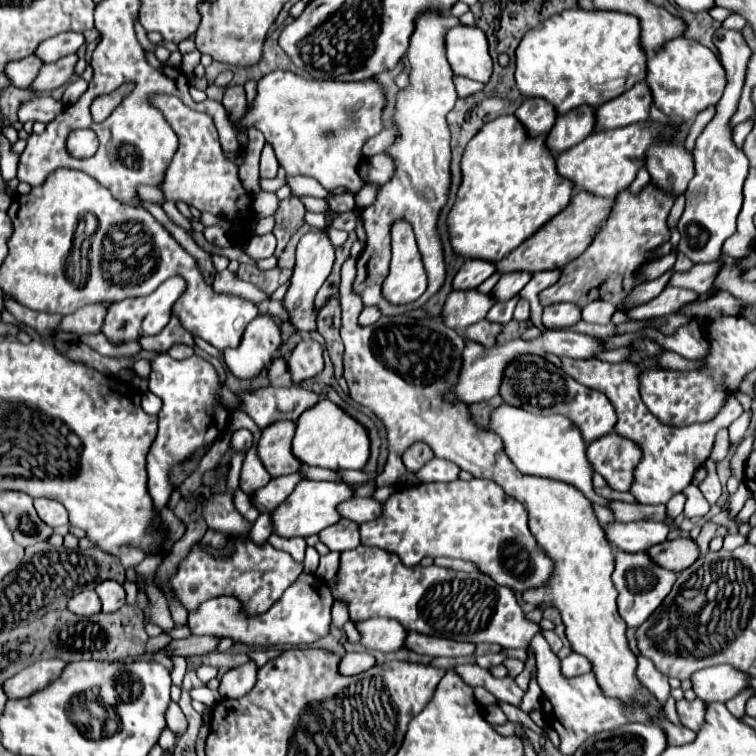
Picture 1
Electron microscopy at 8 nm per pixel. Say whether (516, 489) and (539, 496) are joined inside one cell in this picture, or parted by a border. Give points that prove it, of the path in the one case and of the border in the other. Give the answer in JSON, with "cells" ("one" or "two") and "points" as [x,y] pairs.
{"cells":"one","points":[[527,494]]}

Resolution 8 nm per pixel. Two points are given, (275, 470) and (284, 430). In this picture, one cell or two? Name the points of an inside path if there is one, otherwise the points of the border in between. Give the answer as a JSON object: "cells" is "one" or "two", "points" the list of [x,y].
{"cells":"one","points":[[282,444]]}

